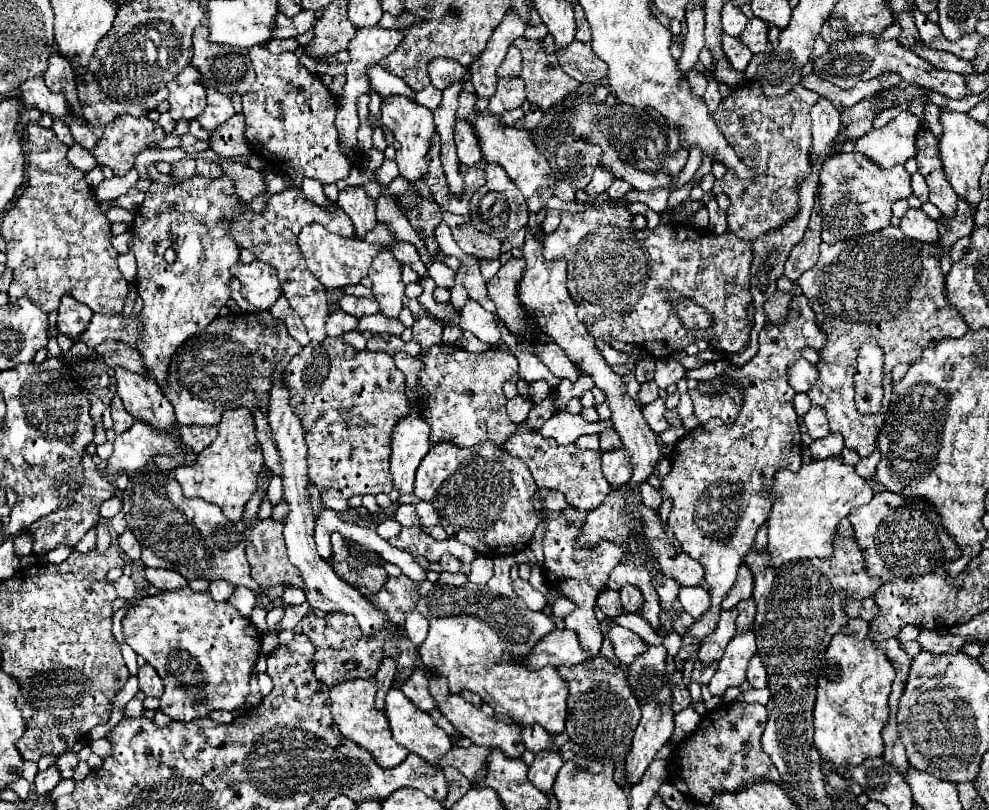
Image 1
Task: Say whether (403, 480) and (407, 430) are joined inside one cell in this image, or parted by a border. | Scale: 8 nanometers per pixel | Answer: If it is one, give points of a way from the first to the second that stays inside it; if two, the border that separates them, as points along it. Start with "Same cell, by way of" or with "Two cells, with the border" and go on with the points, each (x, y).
Same cell, by way of (397, 462)

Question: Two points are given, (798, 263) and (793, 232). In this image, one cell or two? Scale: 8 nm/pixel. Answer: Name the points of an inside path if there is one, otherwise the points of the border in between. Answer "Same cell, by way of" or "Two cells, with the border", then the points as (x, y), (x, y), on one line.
Two cells, with the border (784, 275), (785, 263), (789, 259), (794, 247), (806, 234), (815, 205), (815, 194), (819, 190)

